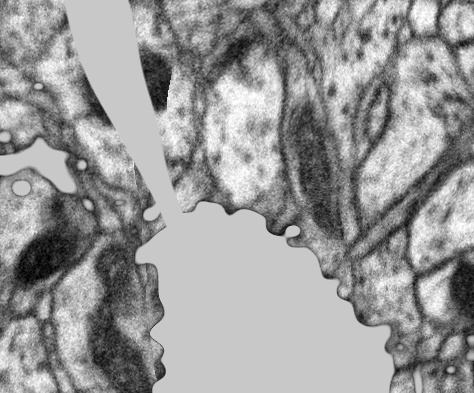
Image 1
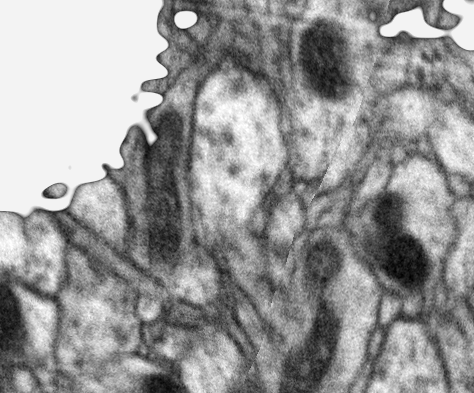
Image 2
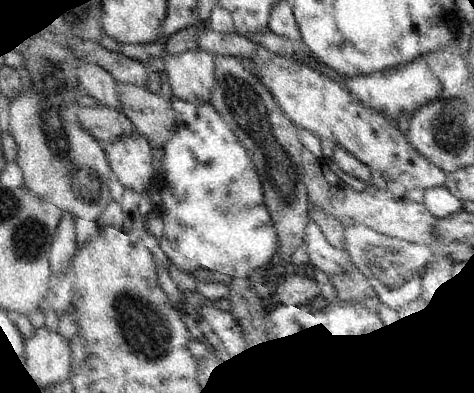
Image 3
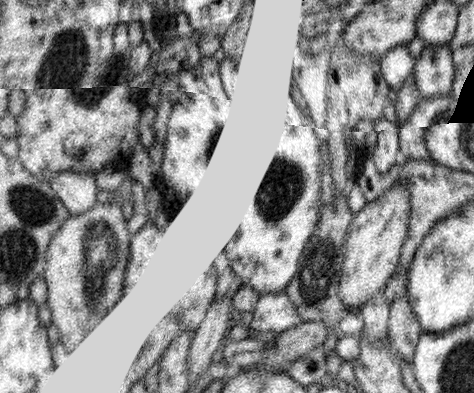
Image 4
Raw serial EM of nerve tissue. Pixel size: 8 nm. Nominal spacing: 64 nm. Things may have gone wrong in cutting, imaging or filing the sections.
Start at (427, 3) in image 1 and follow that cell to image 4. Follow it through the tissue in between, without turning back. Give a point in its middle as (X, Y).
(397, 66)

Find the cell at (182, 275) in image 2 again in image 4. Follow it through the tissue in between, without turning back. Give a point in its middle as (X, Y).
(275, 313)

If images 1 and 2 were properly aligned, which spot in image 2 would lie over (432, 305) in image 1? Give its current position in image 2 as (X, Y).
(40, 332)

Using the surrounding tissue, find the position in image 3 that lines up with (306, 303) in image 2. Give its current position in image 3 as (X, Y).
(85, 145)

